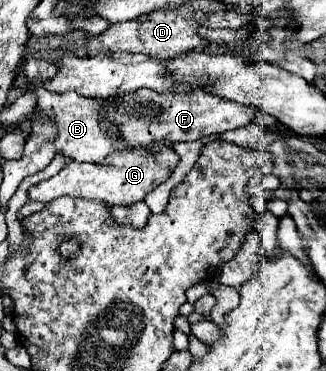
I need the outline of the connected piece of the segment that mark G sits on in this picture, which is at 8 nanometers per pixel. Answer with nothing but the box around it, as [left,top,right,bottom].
[29,148,179,206]

